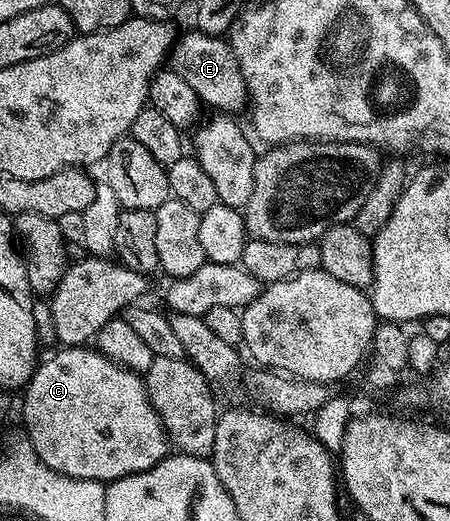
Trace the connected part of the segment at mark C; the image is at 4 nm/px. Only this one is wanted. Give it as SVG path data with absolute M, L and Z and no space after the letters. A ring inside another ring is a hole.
M65 346L45 363L43 360L22 394L24 427L28 430L26 438L43 463L60 475L111 481L142 473L161 463L169 454L168 435L150 401L143 378L115 359L107 359L91 346Z

